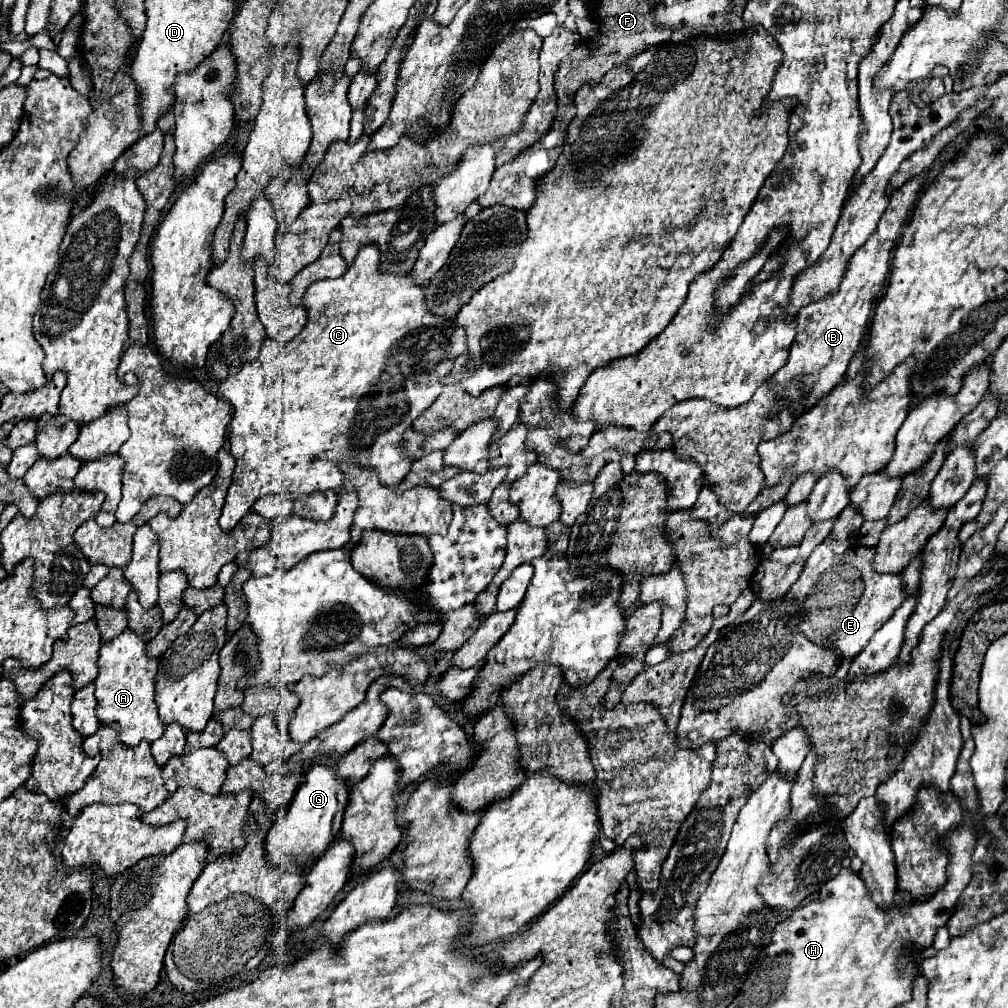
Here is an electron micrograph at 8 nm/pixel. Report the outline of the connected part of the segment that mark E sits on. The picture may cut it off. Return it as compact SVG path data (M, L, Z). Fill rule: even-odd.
M851 547L839 557L821 559L817 551L813 551L787 595L799 601L799 611L805 617L801 631L805 631L811 641L837 649L843 659L859 655L875 629L879 629L903 603L903 597L907 597L903 573L875 573L873 559L875 547Z

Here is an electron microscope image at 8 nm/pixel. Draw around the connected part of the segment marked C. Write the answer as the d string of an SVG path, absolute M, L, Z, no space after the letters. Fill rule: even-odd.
M369 243L359 249L355 261L341 277L309 285L305 291L307 325L299 335L285 345L265 337L259 357L219 385L219 395L233 405L229 451L237 461L223 515L219 517L223 531L233 529L263 495L301 495L325 489L338 492L351 465L373 465L385 485L403 481L413 465L413 457L403 447L403 433L431 407L429 385L443 385L455 359L467 351L465 331L457 327L457 321L435 315L427 307L425 287L417 285L411 271L405 275L383 273L379 247Z

